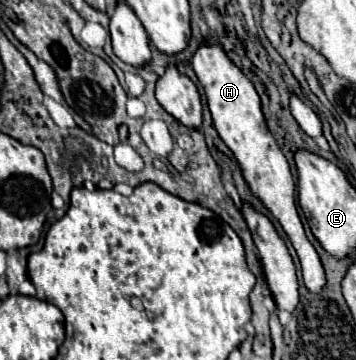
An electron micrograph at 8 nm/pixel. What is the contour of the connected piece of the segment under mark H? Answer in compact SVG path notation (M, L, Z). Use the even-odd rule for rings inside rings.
M202 40L200 42L200 46L196 48L196 52L192 56L192 68L194 68L198 82L202 84L204 94L208 98L208 108L210 108L212 118L214 118L214 128L218 130L224 144L234 152L252 192L264 202L264 206L276 216L276 220L280 222L280 226L288 234L288 238L298 254L306 288L310 292L320 292L322 286L326 284L324 268L322 268L318 252L314 250L314 246L306 238L302 220L300 220L298 210L296 210L296 198L294 198L296 186L294 186L294 178L292 178L288 160L284 158L282 150L278 148L276 140L272 138L272 134L266 126L262 106L260 106L260 96L258 96L254 84L228 58L226 50L216 40Z

